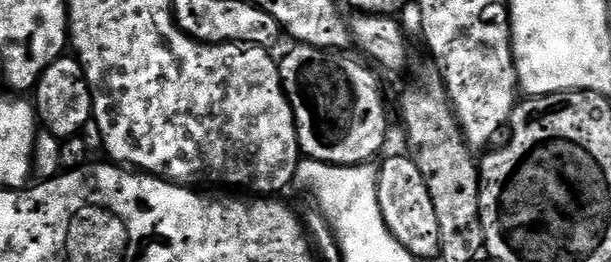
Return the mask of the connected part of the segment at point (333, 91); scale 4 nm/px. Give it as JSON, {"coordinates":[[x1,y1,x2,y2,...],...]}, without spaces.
{"coordinates":[[298,44,286,57,281,57,278,69,292,106,298,147,303,157,325,164,365,164,373,161,374,155,386,144,386,100,382,97,382,84,377,76,379,73,357,55,354,57,350,54,346,50]]}

